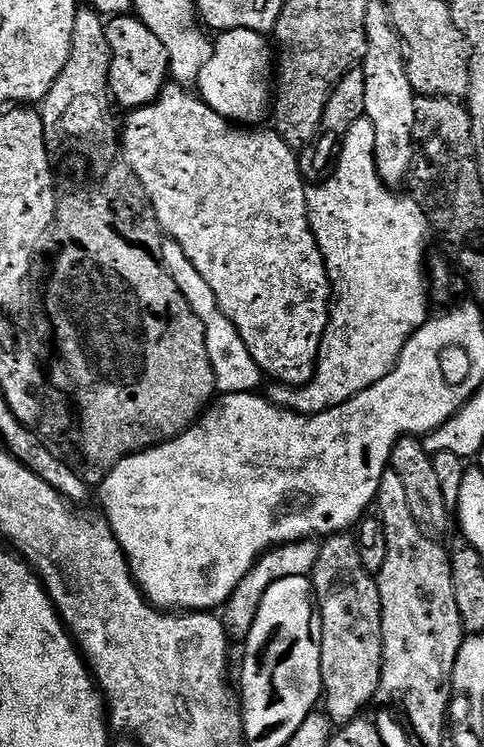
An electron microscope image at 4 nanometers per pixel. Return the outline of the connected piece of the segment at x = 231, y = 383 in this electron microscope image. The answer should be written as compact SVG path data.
M165 239L161 260L174 278L175 284L179 286L180 293L186 298L187 304L198 314L199 320L206 329L207 353L214 368L217 391L223 395L257 391L261 382L264 382L263 372L246 349L241 335L230 320L222 314L209 283L202 278L198 270L194 269L194 264L190 262L182 246L173 240Z

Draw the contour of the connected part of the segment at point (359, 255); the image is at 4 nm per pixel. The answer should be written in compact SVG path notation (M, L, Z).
M366 118L354 122L354 126L350 126L350 130L344 133L342 137L344 145L340 148L340 161L336 164L336 169L331 172L327 178L321 179L319 182L313 183L308 188L308 221L312 227L314 238L320 247L320 253L324 259L324 264L328 267L328 280L332 284L332 298L334 303L331 305L328 313L328 325L324 331L322 338L322 346L320 347L320 357L316 363L316 373L314 378L308 384L304 384L301 388L290 388L287 386L276 386L273 392L270 392L270 399L273 404L279 404L281 408L289 408L291 412L302 412L311 414L313 412L325 412L334 406L342 406L342 402L346 402L350 398L354 398L358 394L362 394L362 390L366 390L370 386L374 386L374 382L378 382L382 378L386 378L386 374L398 362L398 358L402 354L402 350L406 346L406 342L416 329L429 319L428 300L430 301L430 284L426 279L426 264L424 268L424 251L428 248L428 232L430 233L430 225L428 219L424 217L424 211L416 205L415 200L407 195L395 196L393 189L389 185L382 182L382 178L378 174L378 166L374 158L374 126Z

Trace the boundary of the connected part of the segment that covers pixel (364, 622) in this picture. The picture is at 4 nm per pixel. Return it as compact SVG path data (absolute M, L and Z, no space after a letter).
M337 532L335 536L327 537L320 544L320 553L318 554L318 562L314 562L314 570L310 574L312 582L312 591L316 593L316 602L318 605L318 639L320 642L320 669L322 670L322 708L329 717L333 725L343 726L349 724L352 720L361 719L364 707L368 703L376 700L376 691L379 688L380 675L382 674L382 662L384 655L382 654L382 602L380 601L380 591L376 585L376 576L366 570L366 566L362 566L362 558L358 554L358 546L356 545L355 535L348 532Z

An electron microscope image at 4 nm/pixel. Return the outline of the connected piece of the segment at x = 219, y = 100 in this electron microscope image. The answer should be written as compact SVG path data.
M230 30L219 33L215 41L210 58L202 66L198 81L198 95L205 100L220 116L225 116L230 122L240 126L255 125L255 120L260 120L270 108L270 97L274 92L274 48L269 37L263 32L251 32L242 30Z

